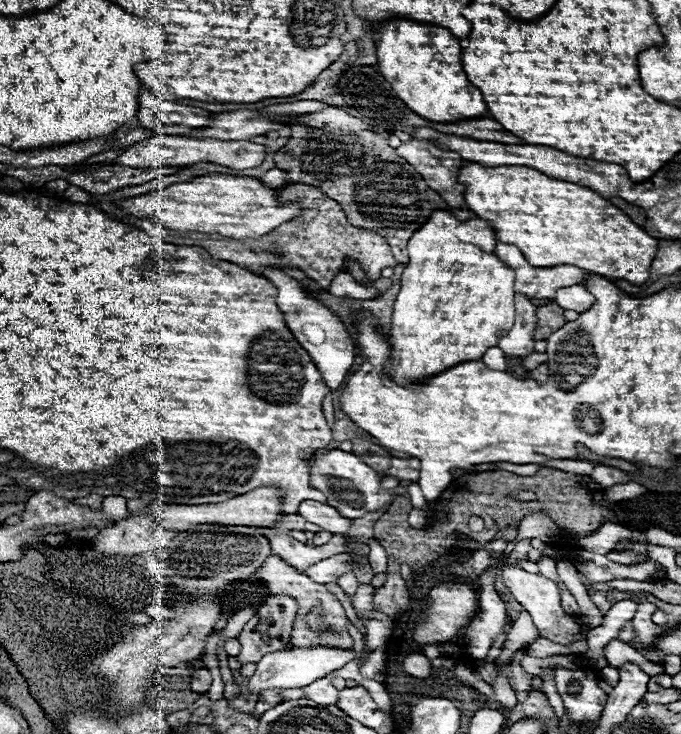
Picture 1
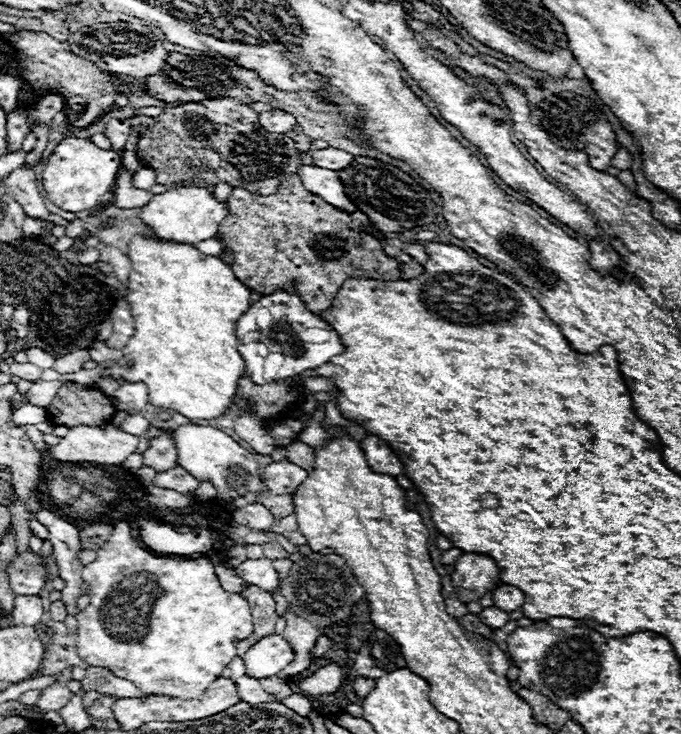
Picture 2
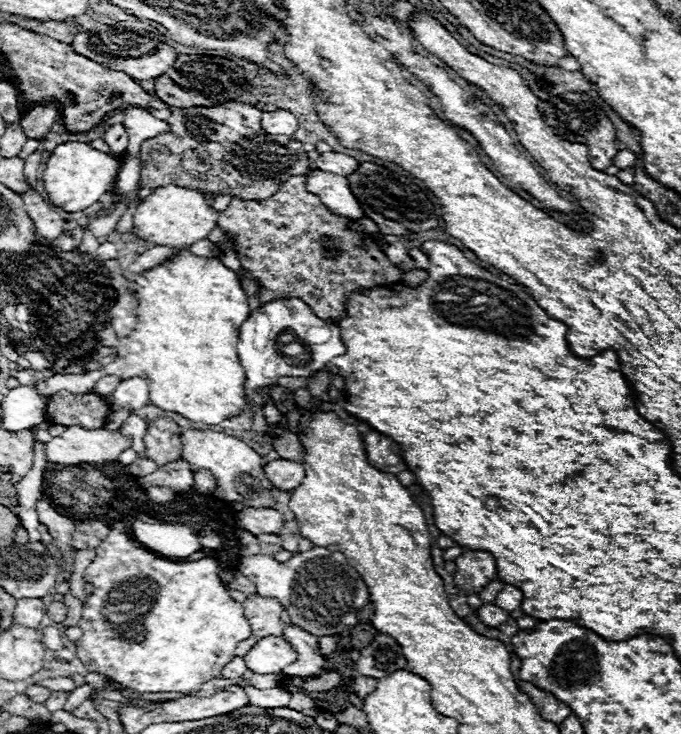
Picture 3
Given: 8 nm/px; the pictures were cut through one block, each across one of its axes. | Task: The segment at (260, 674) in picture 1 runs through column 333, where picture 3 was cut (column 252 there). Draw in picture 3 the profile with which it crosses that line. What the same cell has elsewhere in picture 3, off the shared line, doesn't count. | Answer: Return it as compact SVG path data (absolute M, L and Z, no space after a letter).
M266 636L244 656L248 670L254 674L278 674L296 660L296 652L284 638Z

